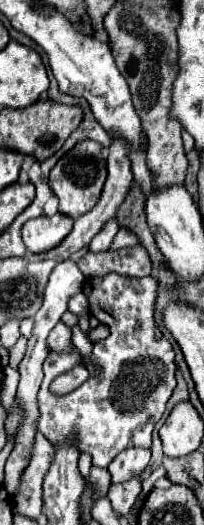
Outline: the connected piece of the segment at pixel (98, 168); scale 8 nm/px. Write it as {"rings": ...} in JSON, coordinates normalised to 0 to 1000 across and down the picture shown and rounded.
{"rings":[[[392,267],[343,290],[324,290],[245,328],[245,358],[294,381],[294,404],[324,411],[402,411],[461,396],[490,377],[520,343],[520,305],[500,301],[500,278],[451,267]]]}

